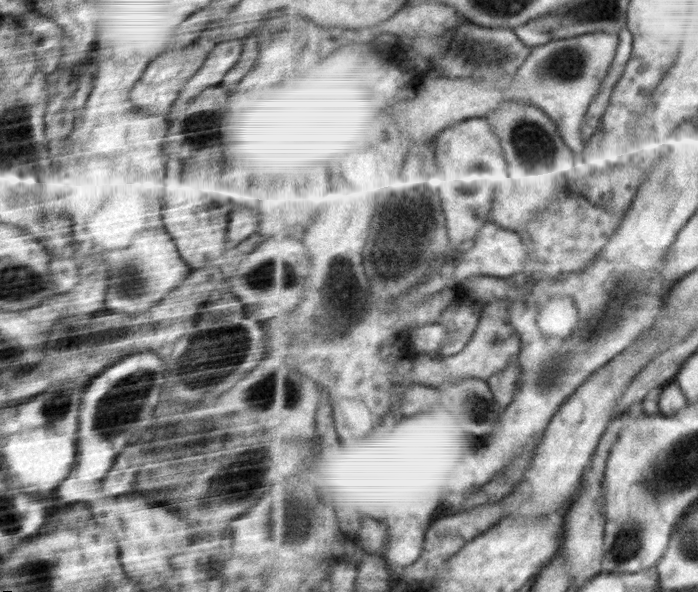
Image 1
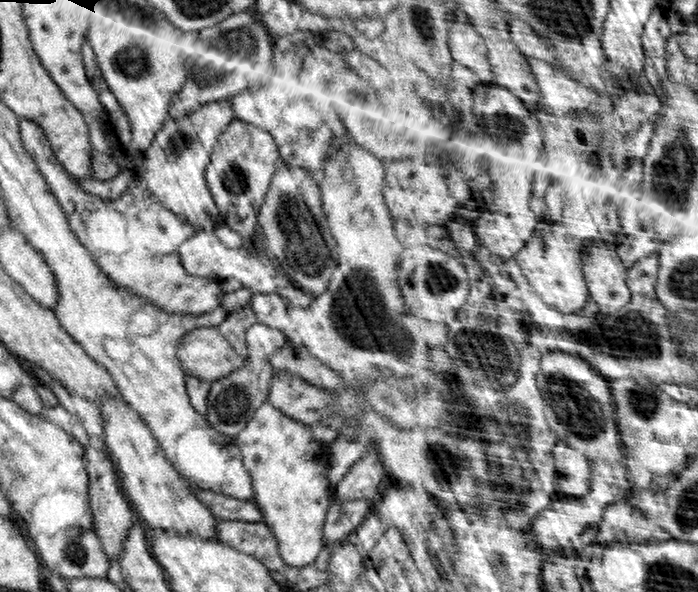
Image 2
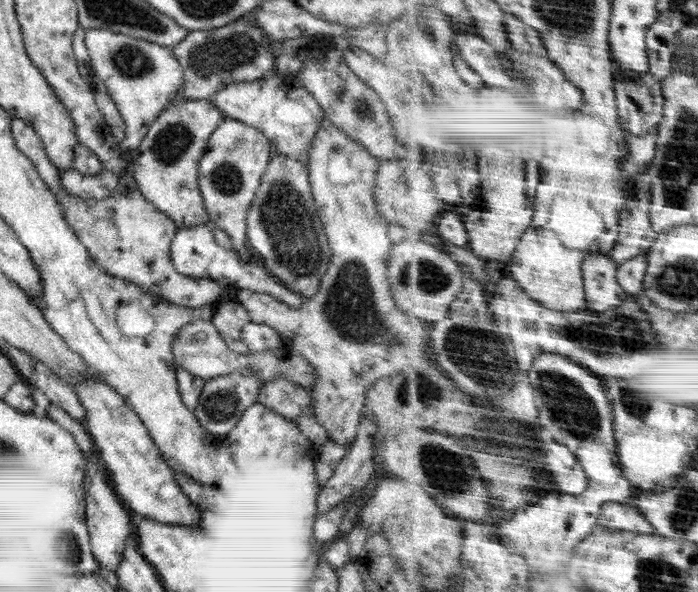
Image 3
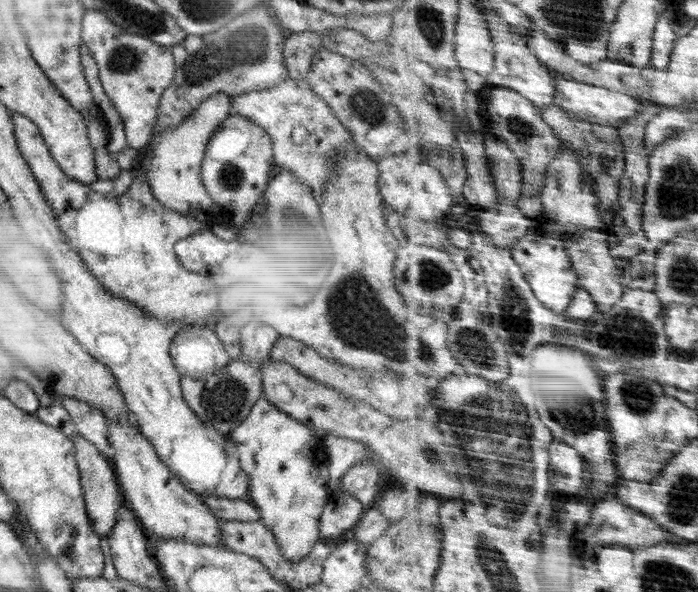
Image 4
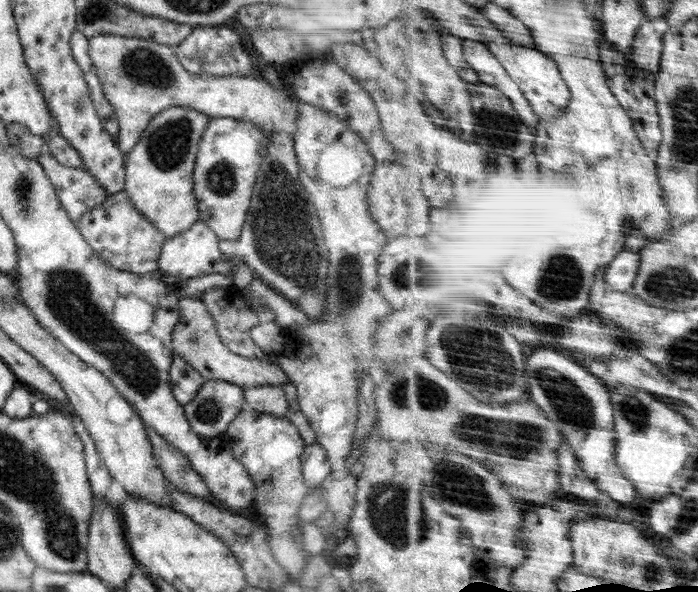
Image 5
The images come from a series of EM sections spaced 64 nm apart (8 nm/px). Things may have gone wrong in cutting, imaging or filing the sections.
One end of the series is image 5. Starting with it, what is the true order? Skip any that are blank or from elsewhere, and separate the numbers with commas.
5, 1, 3, 2, 4

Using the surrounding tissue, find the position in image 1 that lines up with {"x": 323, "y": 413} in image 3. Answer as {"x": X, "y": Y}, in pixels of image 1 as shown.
{"x": 368, "y": 413}

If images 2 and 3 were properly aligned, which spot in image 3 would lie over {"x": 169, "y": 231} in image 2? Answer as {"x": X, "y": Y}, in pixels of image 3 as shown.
{"x": 162, "y": 229}

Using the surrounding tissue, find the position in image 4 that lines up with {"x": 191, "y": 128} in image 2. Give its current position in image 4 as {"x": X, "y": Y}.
{"x": 184, "y": 126}

